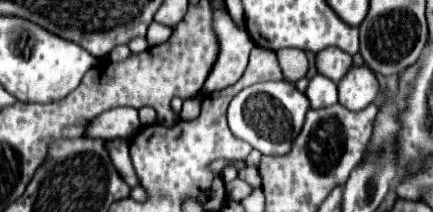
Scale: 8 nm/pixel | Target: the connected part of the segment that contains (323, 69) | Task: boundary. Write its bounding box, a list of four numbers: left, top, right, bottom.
[316,48,352,82]

